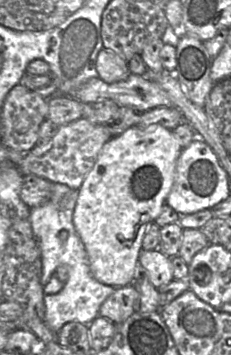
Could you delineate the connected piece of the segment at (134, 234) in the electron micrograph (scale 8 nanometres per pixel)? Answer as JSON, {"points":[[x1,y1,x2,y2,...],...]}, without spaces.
{"points":[[160,125,134,126,103,145,94,167,78,190,73,212,75,230,87,252,91,273,98,282,115,288,136,280,136,264,142,252,143,238,166,203,181,152,182,147,172,131]]}

